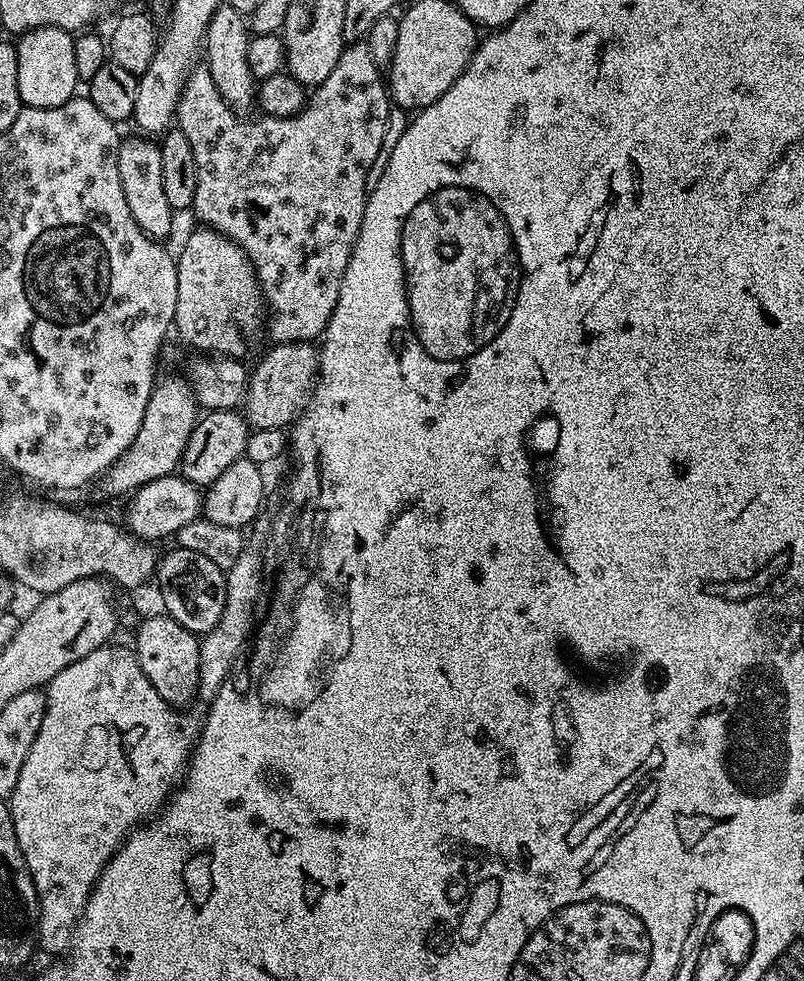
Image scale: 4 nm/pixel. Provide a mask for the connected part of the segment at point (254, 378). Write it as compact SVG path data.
M315 343L277 344L251 369L248 377L248 393L244 395L242 415L253 429L287 429L308 407L316 382L320 357Z

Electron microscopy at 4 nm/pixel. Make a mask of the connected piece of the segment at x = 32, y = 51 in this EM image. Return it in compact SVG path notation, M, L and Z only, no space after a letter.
M35 28L15 41L18 54L18 94L21 105L29 108L62 106L77 95L74 70L74 36L61 28Z

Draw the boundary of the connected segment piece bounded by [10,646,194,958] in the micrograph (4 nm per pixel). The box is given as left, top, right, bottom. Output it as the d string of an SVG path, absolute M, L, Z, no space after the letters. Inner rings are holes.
M105 646L86 654L86 658L78 658L78 662L66 666L66 670L54 674L52 681L47 684L44 692L46 710L42 714L42 726L38 726L38 738L34 738L34 746L30 746L30 754L26 754L26 762L22 762L22 774L18 774L18 786L14 786L14 794L10 801L14 834L18 838L22 858L26 858L28 873L34 882L34 890L40 903L40 917L36 923L38 948L41 953L49 952L52 958L60 958L67 953L68 948L72 945L72 934L76 930L76 921L84 913L88 895L92 893L92 887L102 874L102 870L119 850L120 845L124 843L128 833L133 828L151 820L164 807L168 797L177 787L178 781L183 777L194 747L193 737L191 735L188 737L188 732L184 729L181 713L178 711L172 716L177 709L167 704L162 694L158 694L158 690L150 686L150 678L142 674L142 666L138 662L135 651L131 647L112 647Z

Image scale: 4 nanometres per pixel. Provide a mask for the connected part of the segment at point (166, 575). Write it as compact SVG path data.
M179 546L173 547L173 552L168 552L159 557L158 567L154 577L155 583L160 583L160 596L164 599L163 611L172 619L178 621L186 630L197 634L205 634L211 630L222 616L223 604L226 602L227 586L225 584L226 572L220 569L208 558L192 553Z

